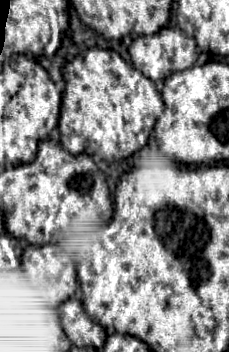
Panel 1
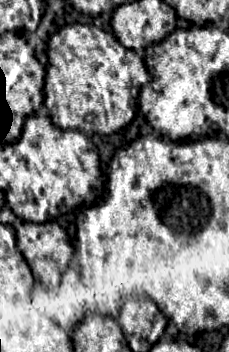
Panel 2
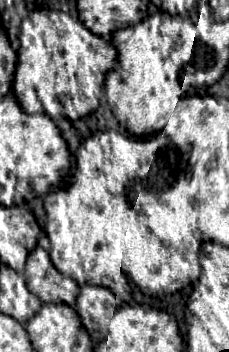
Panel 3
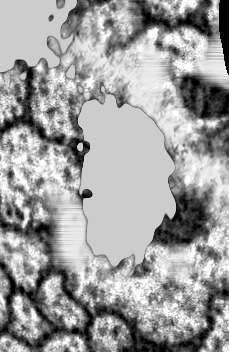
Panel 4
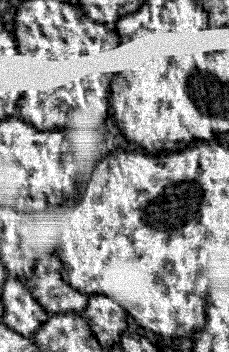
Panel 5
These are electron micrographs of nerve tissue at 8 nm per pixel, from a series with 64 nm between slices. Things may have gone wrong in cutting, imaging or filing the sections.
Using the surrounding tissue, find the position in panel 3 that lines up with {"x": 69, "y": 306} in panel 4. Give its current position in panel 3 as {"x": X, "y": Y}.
{"x": 56, "y": 277}

